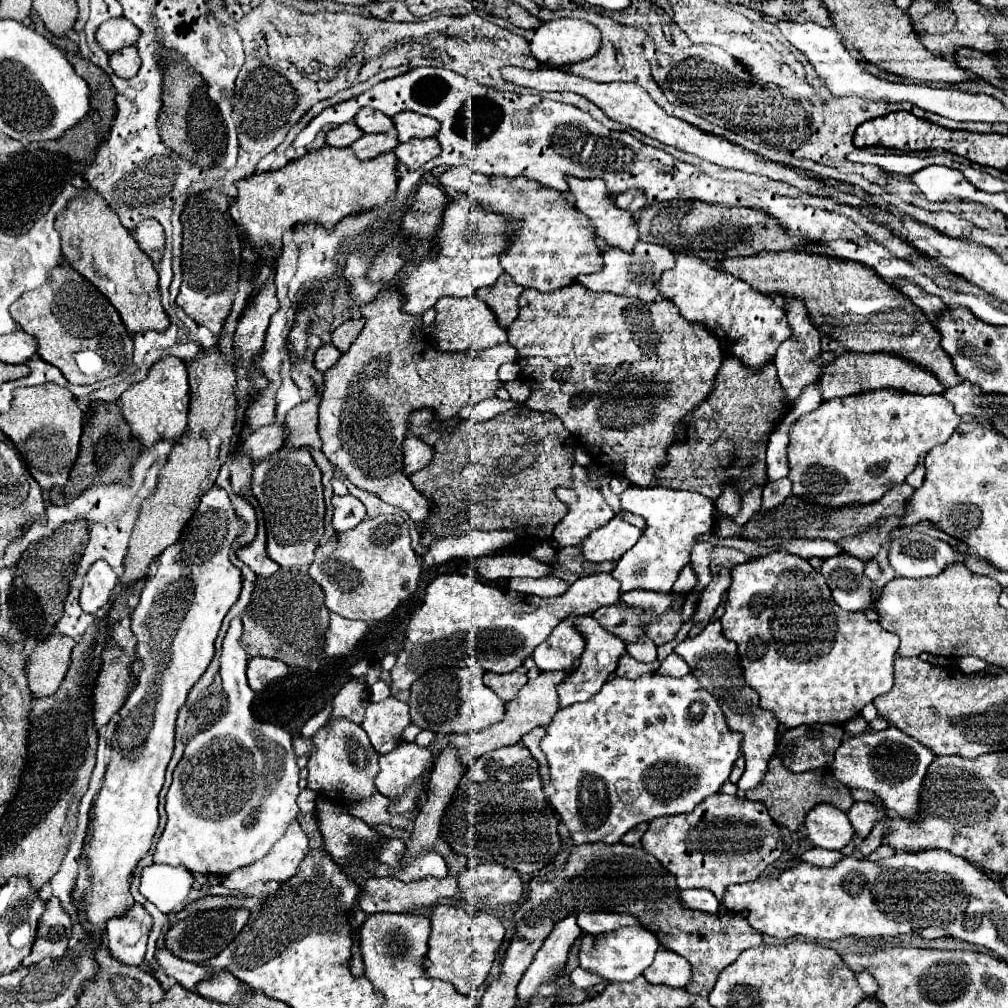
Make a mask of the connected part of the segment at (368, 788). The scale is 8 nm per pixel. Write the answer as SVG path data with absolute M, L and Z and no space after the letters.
M330 716L326 726L312 736L312 744L314 752L306 766L308 788L328 800L334 800L336 804L350 804L354 800L368 798L376 790L374 778L378 774L378 752L372 750L372 744L360 724Z

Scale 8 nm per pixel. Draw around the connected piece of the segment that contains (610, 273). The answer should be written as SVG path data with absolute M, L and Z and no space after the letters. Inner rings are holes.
M637 242L632 254L620 252L618 248L610 248L610 250L606 248L602 256L604 256L604 268L596 274L582 274L580 284L592 292L612 292L612 294L632 296L632 298L648 300L648 302L652 302L658 296L658 290L654 288L652 280L656 280L660 276L660 272L654 272L654 270L668 270L674 266L672 250L648 242ZM652 253L656 254L656 258L652 258Z

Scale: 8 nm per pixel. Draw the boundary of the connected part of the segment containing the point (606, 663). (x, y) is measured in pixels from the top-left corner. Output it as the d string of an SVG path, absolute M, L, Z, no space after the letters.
M566 616L568 622L572 622L576 626L576 630L584 636L586 640L586 648L582 652L582 658L580 658L580 664L564 678L564 682L558 684L558 696L560 696L560 708L564 706L570 706L574 702L584 702L588 700L590 696L594 696L602 684L608 680L608 676L616 670L618 666L618 658L620 654L626 652L624 648L624 642L620 638L616 638L614 634L606 634L604 628L592 618L592 616Z

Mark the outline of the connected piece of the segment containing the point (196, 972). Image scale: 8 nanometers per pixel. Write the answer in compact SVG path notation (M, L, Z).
M162 950L156 954L158 964L166 970L168 976L174 976L178 980L178 984L182 984L188 990L196 990L196 986L206 980L216 976L214 968L204 968L202 964L194 964L194 962L186 962L176 958L174 954L170 954L168 950Z

